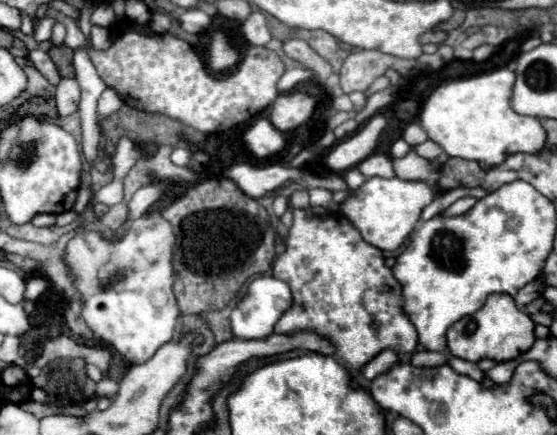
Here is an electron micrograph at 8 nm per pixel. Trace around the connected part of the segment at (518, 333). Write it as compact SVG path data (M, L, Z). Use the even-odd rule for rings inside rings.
M498 293L490 295L474 315L456 321L448 329L446 337L448 337L450 355L472 363L478 363L480 359L492 359L496 363L512 361L522 353L526 353L536 341L534 321L530 319L530 315L520 311L510 295L498 295Z

